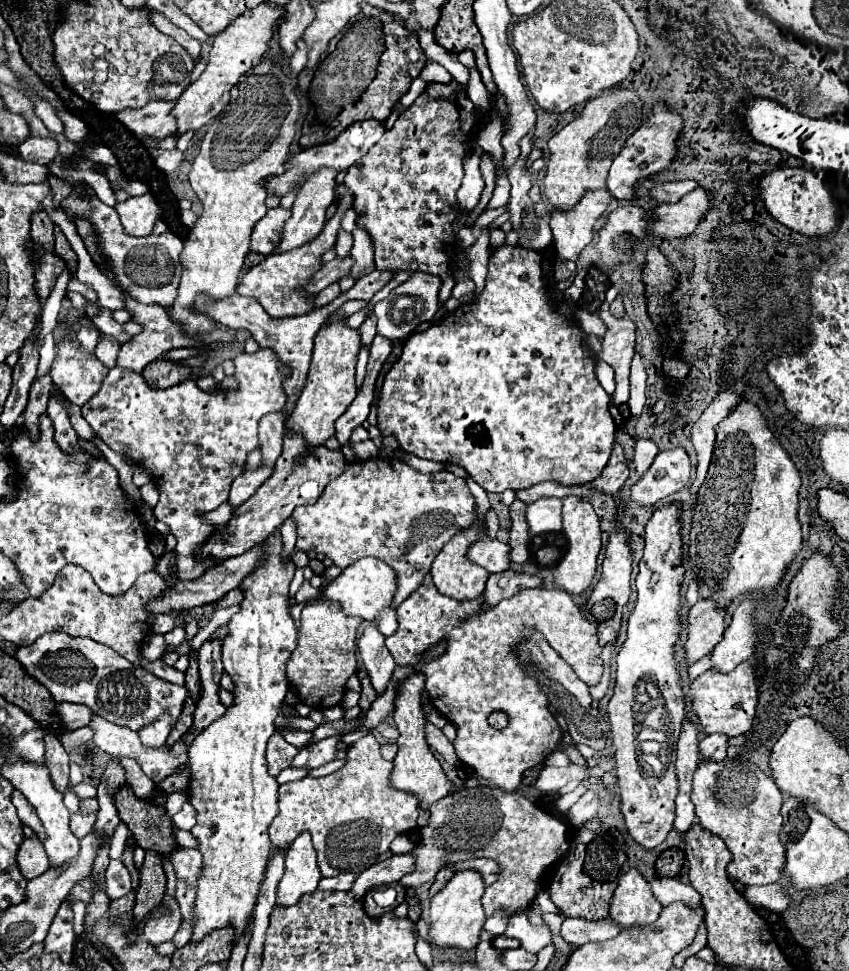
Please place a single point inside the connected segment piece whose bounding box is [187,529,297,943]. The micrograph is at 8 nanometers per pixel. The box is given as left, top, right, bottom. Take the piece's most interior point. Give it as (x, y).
(235, 798)

